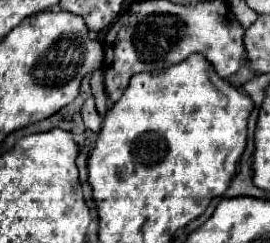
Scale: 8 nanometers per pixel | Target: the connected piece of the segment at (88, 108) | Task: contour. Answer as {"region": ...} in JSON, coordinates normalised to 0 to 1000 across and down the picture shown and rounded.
{"region":[[[330,399],[330,407],[307,424],[307,440],[300,440],[300,490],[307,490],[307,506],[315,506],[322,531],[337,531],[344,547],[367,539],[367,523],[374,523],[374,481],[367,481],[367,465],[352,457],[344,399]]]}

